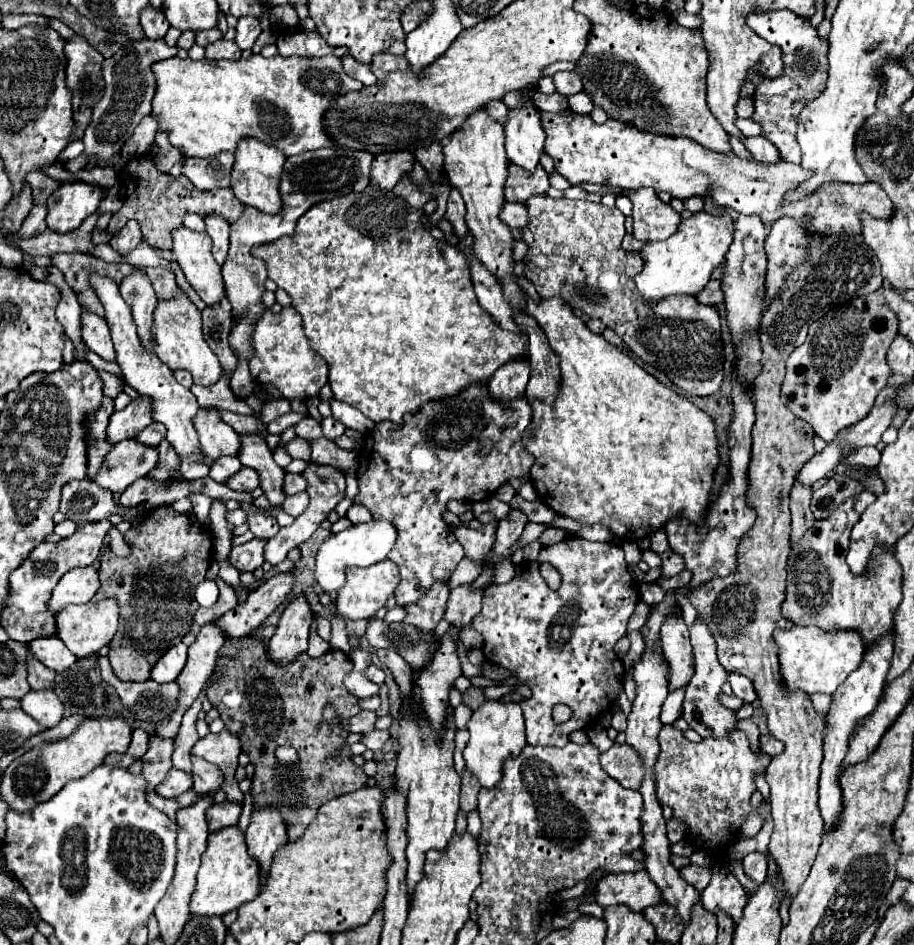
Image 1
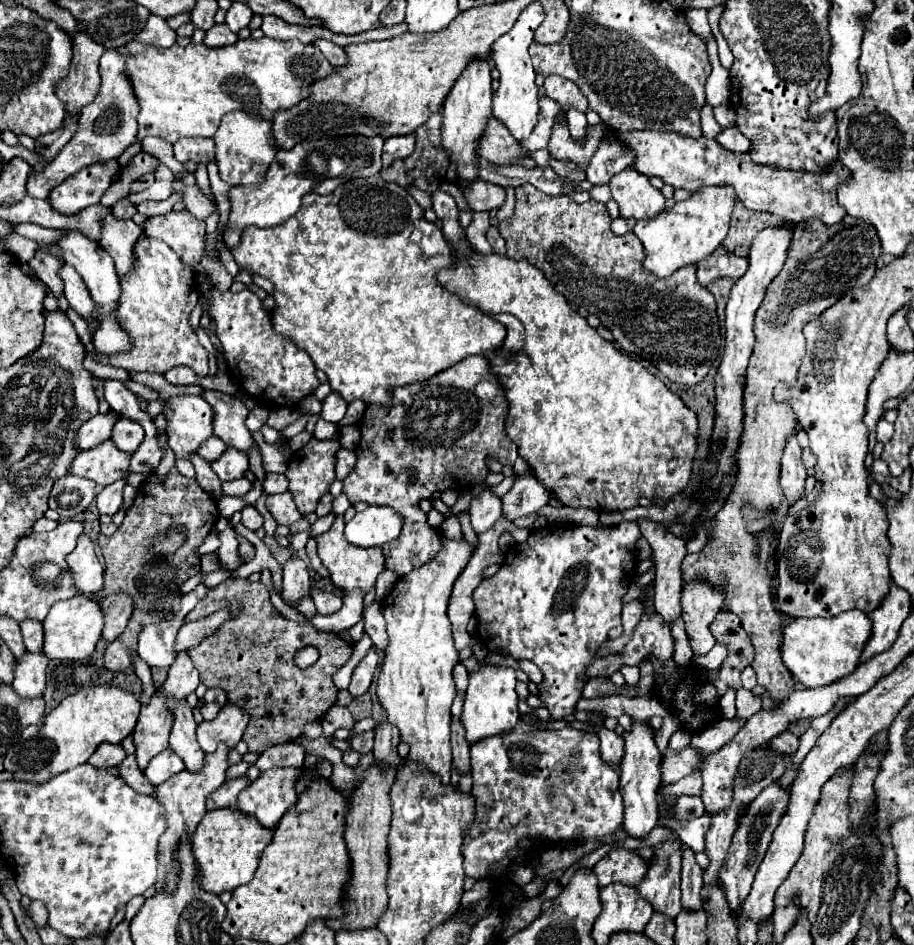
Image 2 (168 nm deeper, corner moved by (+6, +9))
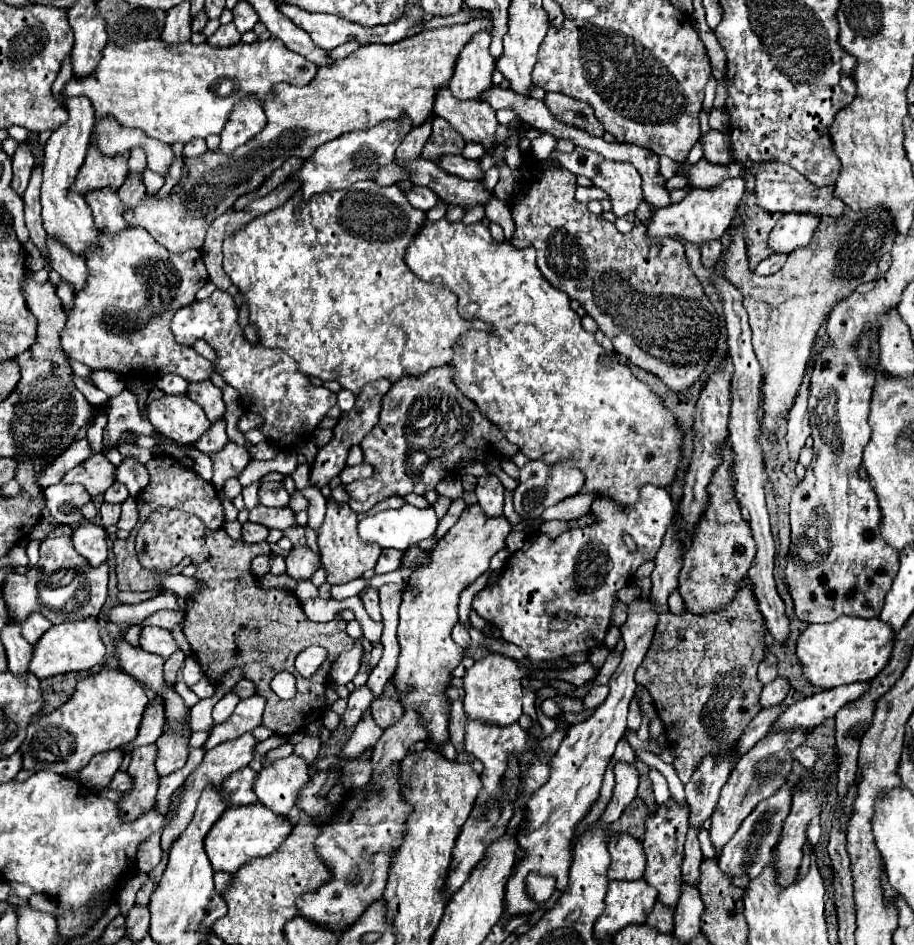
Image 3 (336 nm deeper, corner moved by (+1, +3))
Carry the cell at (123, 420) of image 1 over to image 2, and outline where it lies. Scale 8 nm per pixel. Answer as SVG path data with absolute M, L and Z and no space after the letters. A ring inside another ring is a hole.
M112 409L106 415L96 415L96 417L88 419L78 431L76 445L80 451L84 451L110 437L112 437Z

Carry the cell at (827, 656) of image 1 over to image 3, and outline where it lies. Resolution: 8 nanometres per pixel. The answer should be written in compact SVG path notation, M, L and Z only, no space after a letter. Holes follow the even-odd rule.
M839 617L831 623L809 625L797 641L797 657L803 665L803 675L817 687L833 689L847 683L871 681L891 659L895 633L879 617Z

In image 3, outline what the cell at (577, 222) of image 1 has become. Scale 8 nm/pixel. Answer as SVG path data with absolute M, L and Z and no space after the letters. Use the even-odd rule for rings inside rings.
M553 161L547 163L547 169L541 171L539 175L535 175L521 191L519 195L515 195L515 201L513 201L513 207L511 207L511 215L513 215L513 221L515 221L515 237L513 237L513 245L515 247L529 247L533 245L535 251L537 251L537 267L539 271L543 273L543 277L557 289L561 289L563 293L569 295L569 299L575 299L579 301L579 305L587 311L589 317L593 317L599 325L599 329L613 341L615 345L615 351L625 355L633 365L645 369L645 371L651 371L653 375L657 375L671 391L683 391L687 387L691 387L699 377L701 373L705 371L709 359L713 357L715 353L715 347L717 347L717 339L719 339L719 315L715 313L713 305L709 303L709 299L705 297L703 293L703 287L699 283L699 279L693 275L693 271L689 269L689 263L685 259L685 251L683 251L683 245L675 239L661 239L661 243L649 243L649 239L645 239L645 225L637 225L633 227L629 233L619 233L617 227L609 221L605 221L601 215L593 215L589 213L587 205L585 203L579 203L575 201L575 175L569 173L567 169L555 165Z

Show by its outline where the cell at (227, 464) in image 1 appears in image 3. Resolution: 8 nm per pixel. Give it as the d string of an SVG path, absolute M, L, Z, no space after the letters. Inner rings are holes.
M221 419L221 423L211 423L209 431L205 431L205 435L201 435L201 439L197 439L195 447L201 451L201 453L215 453L219 449L223 449L227 445L229 437L225 433L225 421Z

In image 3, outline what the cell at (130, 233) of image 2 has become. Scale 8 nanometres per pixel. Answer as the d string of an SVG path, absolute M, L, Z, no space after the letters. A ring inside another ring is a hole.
M93 191L93 195L85 195L89 209L93 211L93 219L97 229L103 233L119 233L127 227L123 219L125 205L121 203L115 191Z

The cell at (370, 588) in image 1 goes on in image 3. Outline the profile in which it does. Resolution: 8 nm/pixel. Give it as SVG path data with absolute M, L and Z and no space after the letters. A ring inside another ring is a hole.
M333 497L327 499L327 513L323 525L319 527L317 543L319 543L319 553L323 557L323 567L329 585L349 583L353 579L359 579L367 569L375 567L381 555L381 547L377 547L377 543L365 543L363 539L359 539L357 523L359 523L357 513L347 503L337 503L333 501Z

